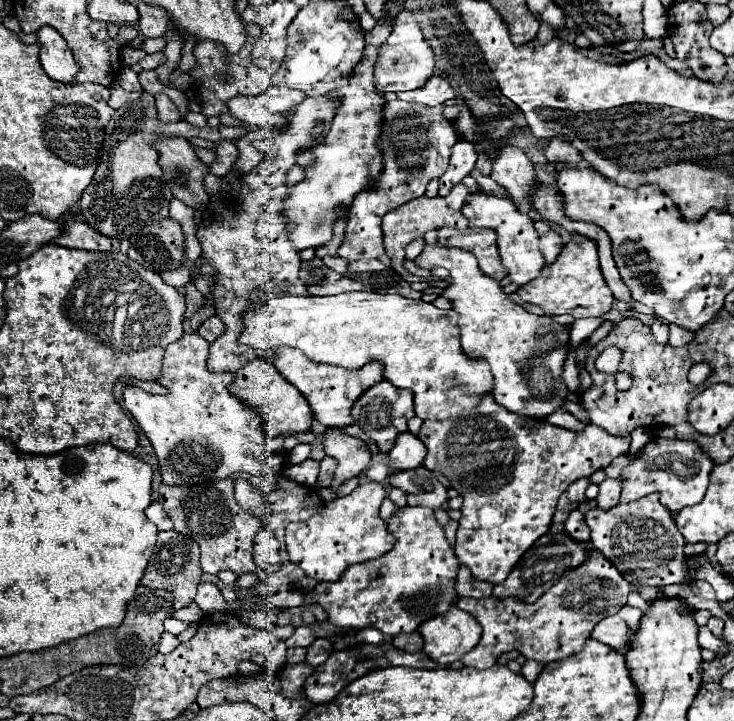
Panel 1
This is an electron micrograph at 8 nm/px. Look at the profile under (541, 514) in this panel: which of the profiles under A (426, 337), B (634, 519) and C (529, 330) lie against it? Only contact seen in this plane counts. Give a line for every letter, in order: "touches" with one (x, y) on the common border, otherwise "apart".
A: touches (457, 416)
B: apart
C: touches (514, 411)

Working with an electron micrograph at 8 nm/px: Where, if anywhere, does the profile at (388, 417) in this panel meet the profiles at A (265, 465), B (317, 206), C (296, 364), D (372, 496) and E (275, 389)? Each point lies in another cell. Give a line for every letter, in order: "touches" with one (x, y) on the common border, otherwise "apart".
A: apart
B: apart
C: touches (358, 397)
D: apart
E: apart

